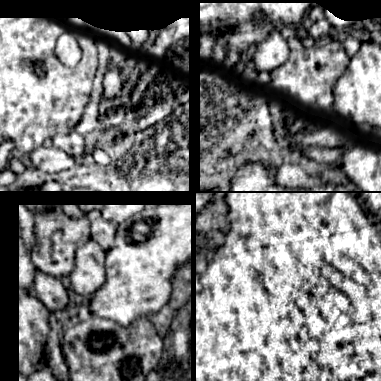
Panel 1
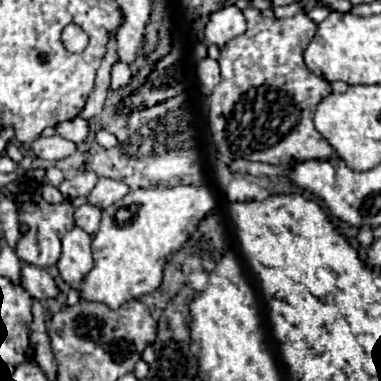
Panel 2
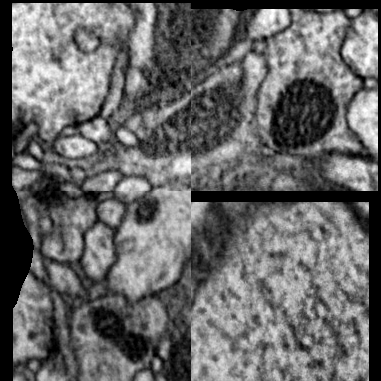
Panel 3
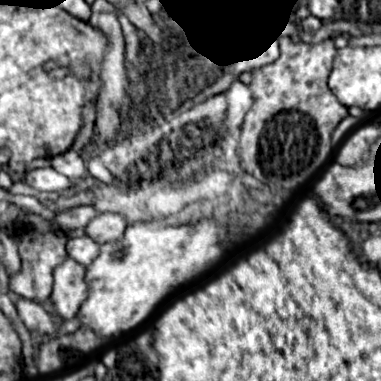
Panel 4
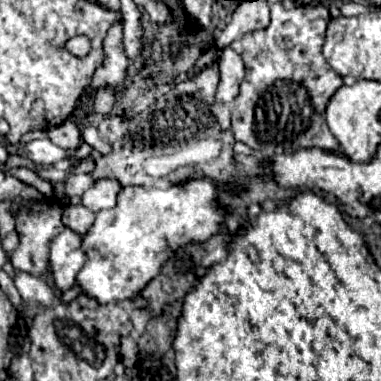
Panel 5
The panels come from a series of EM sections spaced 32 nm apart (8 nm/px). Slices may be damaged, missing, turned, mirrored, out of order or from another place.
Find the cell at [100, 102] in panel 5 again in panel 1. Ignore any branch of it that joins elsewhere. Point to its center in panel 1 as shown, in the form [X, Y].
[112, 85]

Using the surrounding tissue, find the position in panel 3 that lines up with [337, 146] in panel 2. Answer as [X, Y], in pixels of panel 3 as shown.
[369, 143]

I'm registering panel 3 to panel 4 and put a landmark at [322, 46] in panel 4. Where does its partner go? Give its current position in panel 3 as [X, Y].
[333, 15]

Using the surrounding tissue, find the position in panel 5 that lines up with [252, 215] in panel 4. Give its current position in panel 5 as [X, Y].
[241, 177]

